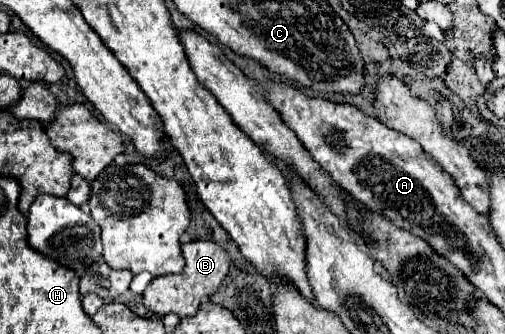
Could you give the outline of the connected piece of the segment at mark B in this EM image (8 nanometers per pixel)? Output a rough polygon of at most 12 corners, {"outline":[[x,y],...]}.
{"outline":[[183,244],[185,268],[143,292],[153,314],[193,316],[229,270],[225,248]]}

